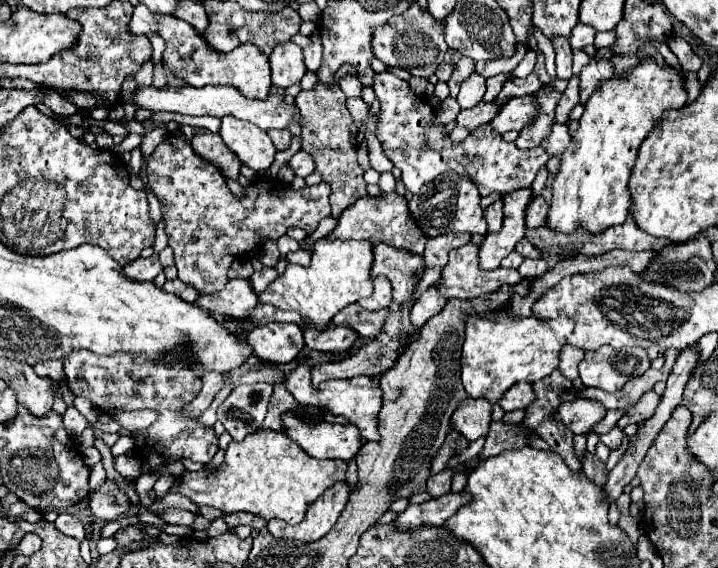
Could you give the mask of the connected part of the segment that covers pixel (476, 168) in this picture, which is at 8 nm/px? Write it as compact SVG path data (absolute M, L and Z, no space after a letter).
M390 71L376 75L374 91L380 99L378 139L386 157L402 171L402 181L408 185L410 193L416 193L424 183L436 181L440 175L452 171L460 177L468 177L470 181L474 181L482 197L490 193L506 195L530 187L536 173L550 159L544 149L516 149L514 143L506 143L500 135L488 129L488 125L480 125L464 141L452 143L444 127L430 127L434 119L434 109L430 107L430 103L414 95L408 83Z

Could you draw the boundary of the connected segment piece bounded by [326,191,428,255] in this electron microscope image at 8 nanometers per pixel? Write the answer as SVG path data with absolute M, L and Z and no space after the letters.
M396 191L392 193L380 193L376 197L360 197L354 205L346 207L342 211L342 215L338 217L338 225L334 227L332 233L326 235L328 241L336 241L336 239L372 239L374 243L390 243L398 249L408 249L414 251L416 255L422 255L424 245L428 241L428 237L416 227L416 223L412 223L408 207L406 207L406 199L402 195L398 195Z

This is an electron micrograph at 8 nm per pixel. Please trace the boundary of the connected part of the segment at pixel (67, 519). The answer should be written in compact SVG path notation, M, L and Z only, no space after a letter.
M60 513L58 519L54 521L54 525L56 525L64 535L68 535L68 537L74 537L74 539L78 539L78 541L84 539L84 529L82 529L82 525L78 523L78 519L76 519L74 515Z

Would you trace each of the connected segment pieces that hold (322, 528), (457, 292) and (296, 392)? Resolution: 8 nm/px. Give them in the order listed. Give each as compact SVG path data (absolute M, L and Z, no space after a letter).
M338 481L324 493L324 497L318 497L312 505L306 509L306 517L300 525L288 525L280 519L268 521L268 531L274 537L288 537L288 539L300 539L300 541L316 541L324 537L336 523L338 515L346 507L346 501L352 493L352 487L348 481Z
M462 245L452 249L448 263L442 267L442 277L436 283L442 297L472 299L492 291L498 291L502 285L516 285L522 281L516 269L492 269L482 271L476 265L478 245Z
M300 363L296 369L292 371L284 371L284 385L286 389L292 393L292 397L304 405L304 407L316 407L324 413L332 413L332 415L344 415L352 425L356 425L360 429L360 435L366 441L378 441L378 411L382 407L382 391L380 387L374 387L370 383L370 377L352 377L352 379L342 379L342 381L328 381L328 387L324 389L316 389L312 387L310 381L310 371L312 367Z

